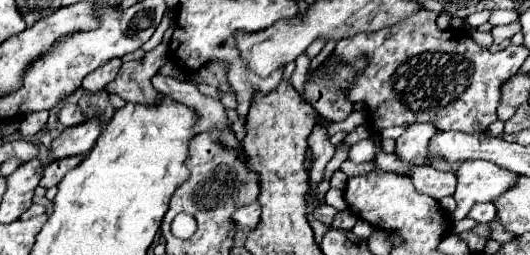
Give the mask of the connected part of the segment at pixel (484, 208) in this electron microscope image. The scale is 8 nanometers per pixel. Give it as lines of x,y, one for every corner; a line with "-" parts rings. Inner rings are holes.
491,202
487,204
477,204
469,214
467,218
475,220
475,222
493,222
495,220
495,206

